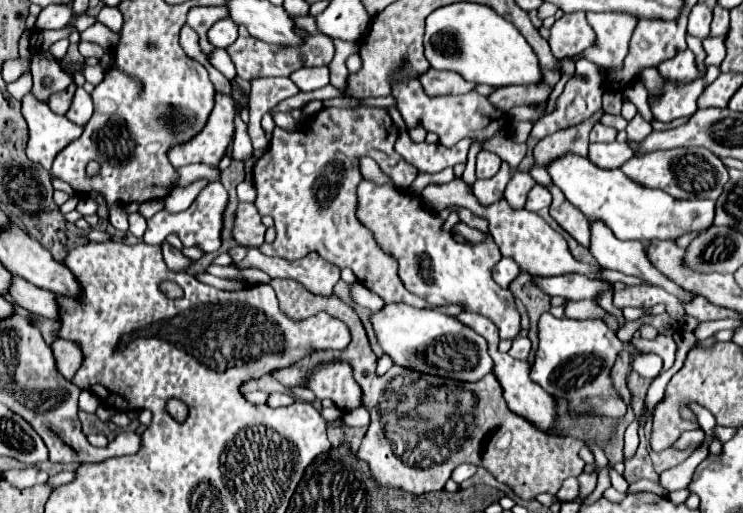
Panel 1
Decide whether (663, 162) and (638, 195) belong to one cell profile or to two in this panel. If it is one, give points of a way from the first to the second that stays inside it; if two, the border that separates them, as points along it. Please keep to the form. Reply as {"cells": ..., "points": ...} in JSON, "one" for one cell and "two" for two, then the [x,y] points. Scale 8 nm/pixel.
{"cells":"two","points":[[621,169],[622,173],[625,173],[636,183],[664,190],[673,198],[679,200],[700,198],[715,202]]}

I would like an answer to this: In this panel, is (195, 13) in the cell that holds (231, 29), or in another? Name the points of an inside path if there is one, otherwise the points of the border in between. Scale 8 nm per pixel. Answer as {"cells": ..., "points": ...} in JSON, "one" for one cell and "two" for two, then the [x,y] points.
{"cells":"two","points":[[217,50],[208,41],[207,32],[215,22],[224,20],[227,17]]}

